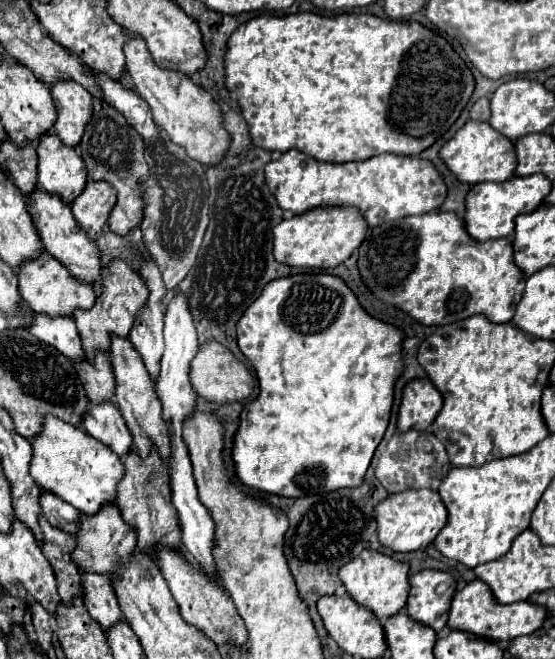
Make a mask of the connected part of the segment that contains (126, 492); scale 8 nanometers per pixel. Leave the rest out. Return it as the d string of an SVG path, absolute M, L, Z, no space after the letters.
M152 444L152 450L148 458L140 458L136 450L126 454L124 458L126 474L122 476L122 482L118 482L118 498L116 506L122 512L122 518L136 530L138 534L138 546L144 552L152 552L156 542L162 542L170 548L180 548L180 528L176 518L176 508L170 500L170 486L168 486L168 466L162 462L158 448Z

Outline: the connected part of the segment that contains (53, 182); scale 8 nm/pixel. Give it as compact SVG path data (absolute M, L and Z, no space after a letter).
M44 134L38 142L38 184L72 202L86 186L88 174L78 150L66 146L56 134Z

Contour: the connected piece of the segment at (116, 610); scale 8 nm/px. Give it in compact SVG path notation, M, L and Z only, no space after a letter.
M84 570L80 572L80 584L82 584L82 600L90 616L102 626L110 628L118 620L124 620L124 614L118 606L116 594L110 586L108 576L100 574L86 574Z

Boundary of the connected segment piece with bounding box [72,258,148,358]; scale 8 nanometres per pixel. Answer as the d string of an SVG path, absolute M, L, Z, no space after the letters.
M120 258L110 260L110 264L102 268L100 296L96 298L94 306L90 310L76 310L72 314L78 334L82 334L82 346L86 346L86 354L90 358L94 358L96 350L108 350L110 348L110 338L108 338L110 332L114 332L118 336L128 336L132 322L136 318L136 312L144 306L146 298L148 298L148 288L142 282L140 274L136 270L132 270L132 266L128 266Z

